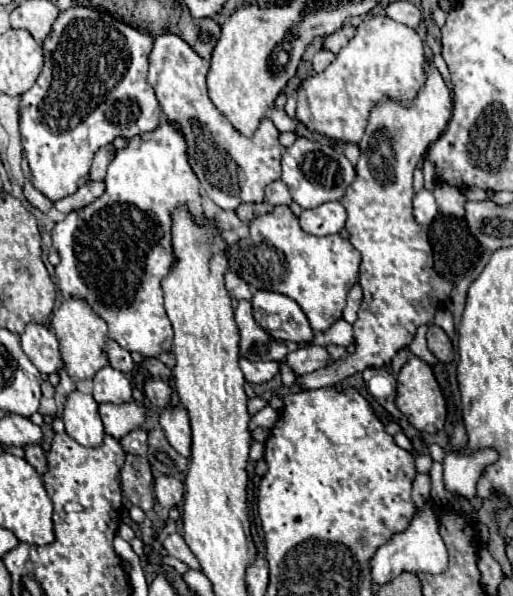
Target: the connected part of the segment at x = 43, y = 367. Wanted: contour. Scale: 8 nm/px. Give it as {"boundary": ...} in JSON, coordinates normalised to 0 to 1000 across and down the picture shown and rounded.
{"boundary":[[[55,544],[47,560],[39,564],[39,574],[43,587],[82,628],[109,628],[125,614],[113,584],[113,567],[94,547]]]}

